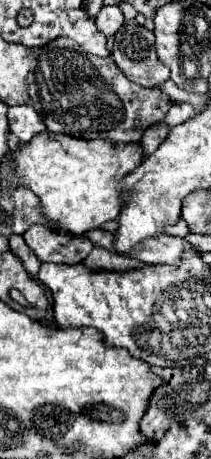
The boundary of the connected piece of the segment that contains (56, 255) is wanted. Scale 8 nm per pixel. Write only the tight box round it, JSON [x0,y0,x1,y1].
[24,224,94,264]

